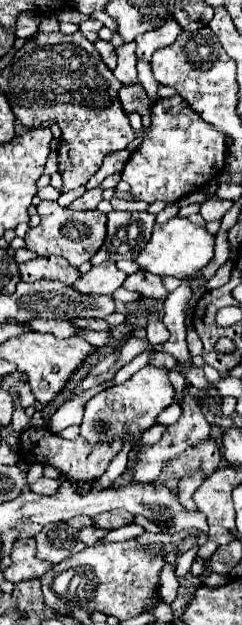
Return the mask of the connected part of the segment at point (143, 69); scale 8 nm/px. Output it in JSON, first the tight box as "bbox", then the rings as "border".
{"bbox":[137,60,159,102],"border":[[[138,60],[137,62],[137,73],[138,78],[143,85],[144,89],[147,91],[147,94],[152,99],[155,99],[155,102],[158,100],[158,86],[159,83],[153,76],[151,66],[149,62]]]}

